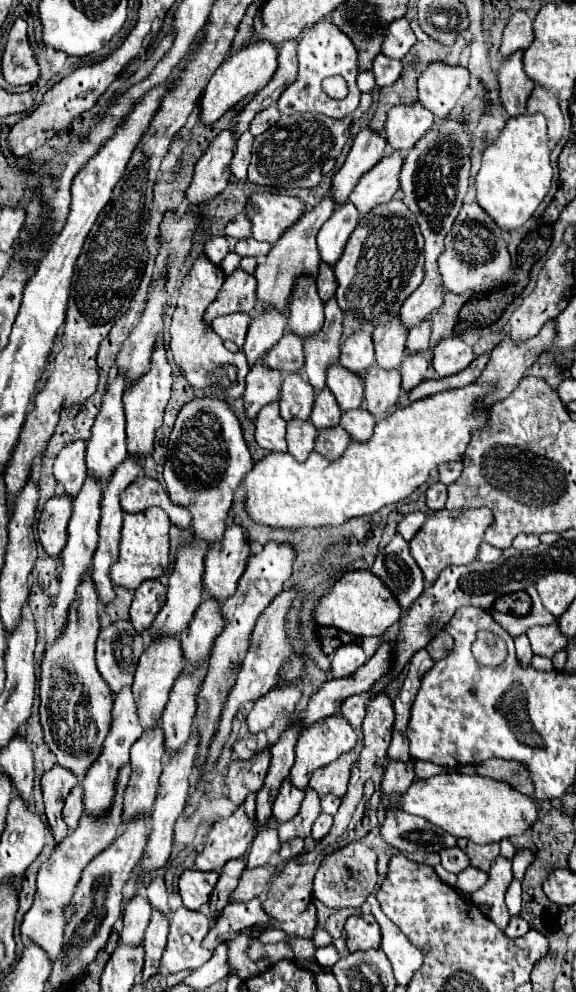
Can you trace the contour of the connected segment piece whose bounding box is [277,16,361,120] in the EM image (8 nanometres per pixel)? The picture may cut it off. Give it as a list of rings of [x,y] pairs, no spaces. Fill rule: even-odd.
[[[331,16],[317,22],[317,26],[309,26],[309,30],[305,30],[305,34],[301,34],[297,58],[299,58],[297,80],[285,88],[285,92],[281,94],[281,98],[277,102],[277,108],[281,114],[291,116],[297,112],[317,112],[317,114],[325,114],[329,118],[341,120],[357,110],[359,98],[361,98],[361,92],[355,84],[355,78],[359,74],[357,50],[355,50],[353,42],[349,38],[345,38],[345,34],[341,34],[341,30],[337,30],[337,26],[333,26]],[[327,76],[343,76],[347,80],[349,94],[343,100],[333,100],[325,94],[325,90],[321,88],[321,82]]]

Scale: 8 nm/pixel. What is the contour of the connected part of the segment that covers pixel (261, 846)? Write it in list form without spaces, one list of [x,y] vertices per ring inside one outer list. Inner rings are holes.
[[[277,828],[273,830],[261,830],[255,838],[253,844],[247,852],[247,866],[245,868],[257,868],[269,862],[269,858],[279,850],[279,838],[277,838]]]

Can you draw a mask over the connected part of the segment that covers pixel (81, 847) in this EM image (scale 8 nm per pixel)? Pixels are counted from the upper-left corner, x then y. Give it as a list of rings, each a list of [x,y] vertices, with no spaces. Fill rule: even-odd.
[[[123,766],[119,780],[117,780],[117,794],[115,794],[115,802],[111,806],[111,812],[107,814],[107,818],[91,818],[91,816],[83,816],[77,830],[73,830],[49,856],[47,862],[41,864],[39,874],[37,874],[37,894],[33,900],[33,906],[29,908],[29,912],[23,918],[21,924],[21,936],[25,942],[33,942],[37,944],[41,950],[45,950],[45,954],[55,960],[61,954],[61,946],[63,946],[63,926],[65,926],[65,906],[71,904],[71,896],[73,890],[81,878],[83,868],[101,852],[105,850],[119,834],[121,830],[121,812],[123,812],[123,790],[127,786],[131,774],[131,766]]]

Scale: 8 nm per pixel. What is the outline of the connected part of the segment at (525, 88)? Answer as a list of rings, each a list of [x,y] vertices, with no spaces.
[[[515,52],[499,68],[501,102],[503,102],[509,116],[521,116],[527,112],[527,100],[535,88],[535,84],[523,72],[521,58],[523,58],[523,54]]]

